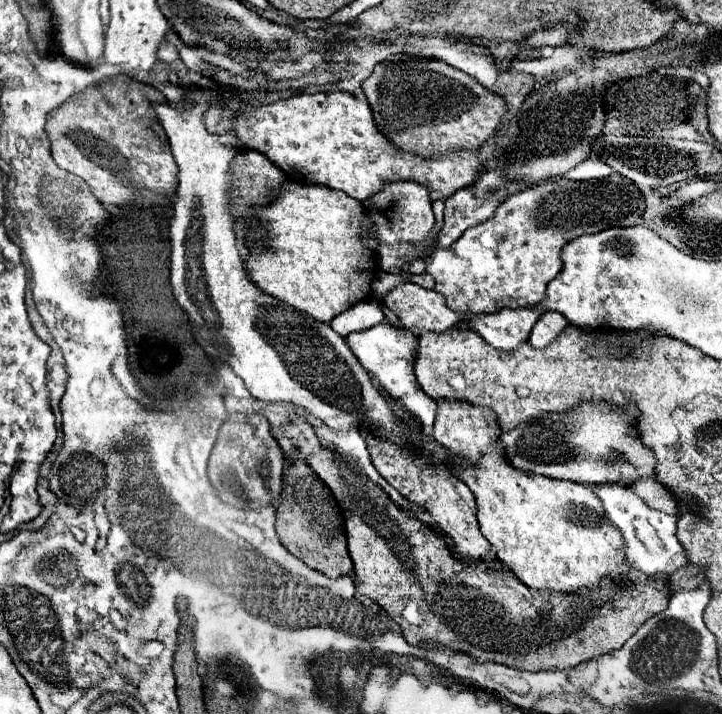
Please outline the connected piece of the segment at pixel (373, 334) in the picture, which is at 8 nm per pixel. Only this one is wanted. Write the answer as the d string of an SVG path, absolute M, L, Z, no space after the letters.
M383 321L367 331L351 333L347 339L349 339L349 347L355 353L357 361L365 367L367 373L375 375L375 379L381 383L385 393L393 399L401 399L405 409L413 413L415 417L419 417L425 431L431 431L437 403L429 401L429 397L425 397L425 393L417 389L417 379L413 377L413 353L417 353L417 335L405 329L391 327L387 321Z

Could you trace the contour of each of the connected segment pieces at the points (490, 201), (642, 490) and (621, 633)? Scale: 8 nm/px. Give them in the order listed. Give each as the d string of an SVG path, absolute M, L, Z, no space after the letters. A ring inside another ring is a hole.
M491 169L491 171L485 171L479 175L477 183L473 187L467 187L467 189L461 189L459 193L451 195L449 199L445 199L445 225L439 233L439 247L451 247L461 235L465 229L477 225L477 223L483 223L485 219L489 219L493 215L493 211L497 209L499 203L503 203L509 195L521 191L523 185L521 183L509 183L501 177L501 171L499 169Z
M653 475L643 477L641 481L633 483L633 491L639 497L643 497L643 501L649 507L659 509L669 515L677 515L677 501L673 501L673 493L669 493L669 489L665 489Z
M323 443L321 453L307 455L305 463L311 465L313 471L325 481L341 507L347 529L349 555L355 565L353 579L357 593L373 597L373 601L379 603L389 613L389 617L401 625L403 637L413 645L437 641L441 645L453 647L455 651L473 655L477 661L503 663L525 671L565 669L589 661L601 653L621 649L621 645L633 637L633 633L649 617L661 613L661 609L669 605L671 589L667 575L645 577L637 581L605 579L597 585L597 589L589 589L585 593L527 589L525 583L521 583L509 569L499 567L497 561L467 563L453 557L451 547L439 533L435 533L431 525L397 507L379 485L369 481L369 477L359 469L351 467L343 455L335 455L329 445Z

